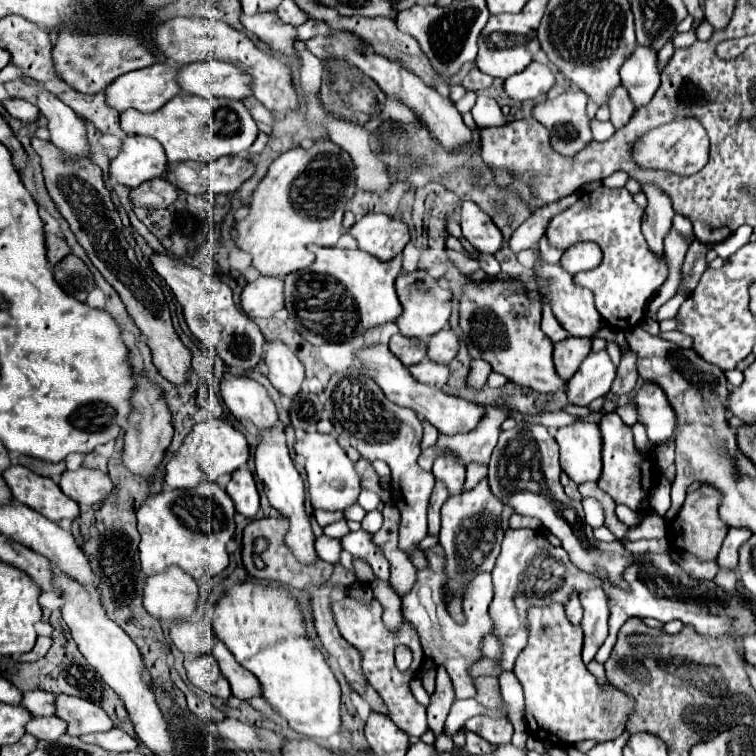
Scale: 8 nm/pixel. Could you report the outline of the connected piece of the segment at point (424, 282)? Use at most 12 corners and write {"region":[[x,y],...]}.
{"region":[[427,272],[399,276],[399,332],[427,340],[451,316],[451,292]]}

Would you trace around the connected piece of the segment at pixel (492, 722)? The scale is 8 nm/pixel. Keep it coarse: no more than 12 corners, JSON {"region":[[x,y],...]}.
{"region":[[473,716],[465,728],[493,746],[509,744],[513,724],[501,718]]}

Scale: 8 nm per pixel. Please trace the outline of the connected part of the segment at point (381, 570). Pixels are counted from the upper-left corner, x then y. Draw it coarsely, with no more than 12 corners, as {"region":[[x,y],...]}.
{"region":[[349,532],[343,548],[365,560],[379,580],[389,580],[389,560],[371,532]]}

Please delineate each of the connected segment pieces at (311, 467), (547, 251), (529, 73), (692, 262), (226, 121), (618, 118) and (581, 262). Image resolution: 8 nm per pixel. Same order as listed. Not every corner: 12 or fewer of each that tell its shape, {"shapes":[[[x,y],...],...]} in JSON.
{"shapes":[[[307,434],[305,460],[313,508],[347,510],[359,476],[337,438]],[[539,242],[541,260],[545,264],[557,264],[561,250],[549,248],[549,242]],[[531,62],[505,80],[513,100],[547,94],[555,84],[551,64]],[[693,240],[681,266],[677,292],[691,296],[709,268],[707,246]],[[183,88],[157,112],[121,114],[169,162],[245,154],[257,124],[243,102]],[[621,84],[609,94],[611,124],[625,126],[633,102]],[[593,242],[575,244],[563,256],[563,268],[573,276],[601,264]]]}

